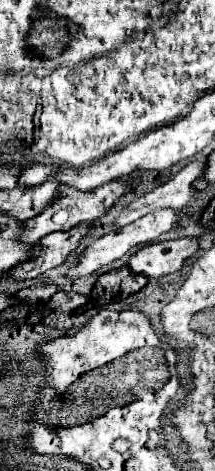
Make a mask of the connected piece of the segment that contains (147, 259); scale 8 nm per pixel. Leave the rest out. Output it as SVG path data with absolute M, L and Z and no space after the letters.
M190 238L154 242L142 250L138 250L128 266L134 274L144 274L148 278L160 278L172 272L178 272L182 264L194 256L196 252L190 248Z

